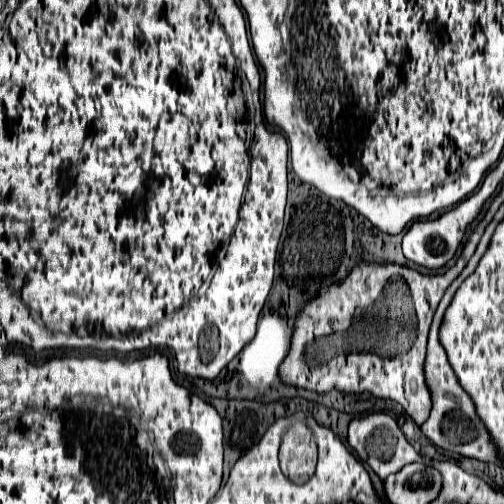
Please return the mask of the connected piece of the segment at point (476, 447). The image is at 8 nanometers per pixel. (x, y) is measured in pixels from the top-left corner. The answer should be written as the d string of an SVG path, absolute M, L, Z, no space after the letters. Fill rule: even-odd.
M434 321L430 325L428 353L426 353L426 361L424 361L424 377L428 381L428 389L432 389L432 409L430 409L428 421L424 421L424 425L420 429L436 447L440 447L444 451L452 451L452 453L458 453L464 457L500 465L498 451L490 445L490 437L488 437L484 425L480 423L480 419L476 417L474 405L472 405L470 397L462 391L462 387L446 359L446 351L442 349L442 345L438 341L438 325L440 325L440 321Z

